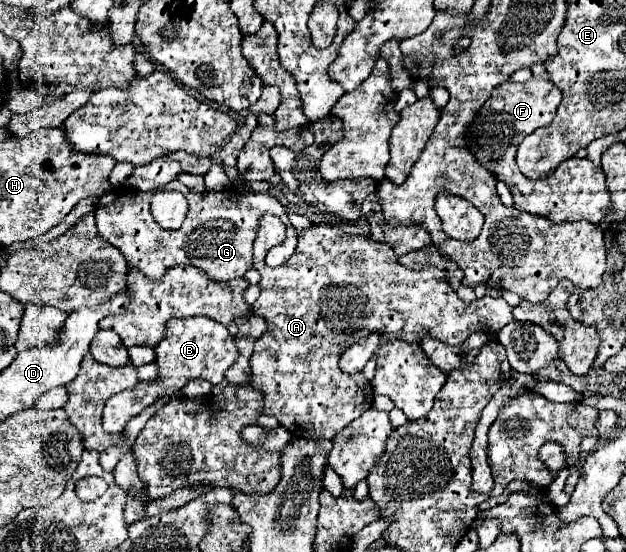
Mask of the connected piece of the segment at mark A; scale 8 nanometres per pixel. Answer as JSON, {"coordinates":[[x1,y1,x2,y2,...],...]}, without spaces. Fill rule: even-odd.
{"coordinates":[[313,224,311,228,297,232,297,240,299,240,299,242,297,242,295,254,293,254,285,264,275,266,275,268,268,266,263,258,261,258,261,260,255,260,255,252,253,252,253,267,259,272,261,277,259,281,261,296,259,296,257,302,253,304,253,314,265,318,265,322,267,322,267,332,255,342,255,352,253,352,253,356,251,356,251,384,253,384,257,390,261,390,263,396,265,396,263,414,275,416,275,418,279,420,279,424,281,424,283,428,287,428,287,430,289,430,293,436,297,436,297,438,305,438,305,440,327,438,327,440,333,440,335,434,339,434,347,424,351,424,355,418,359,418,365,410,369,410,369,408,373,406,373,390,371,390,371,386,369,386,369,380,367,380,363,374,345,374,345,372,339,370,339,366,337,366,337,356,341,356,343,350,345,350,345,348,341,346,341,342,347,340,347,338,351,338,351,334,347,334,347,332,335,332,335,330,339,330,339,328,355,328,357,334,359,334,359,338,365,338,365,336,369,336,371,332,387,334,389,339,394,337,405,340,405,342,409,342,409,344,417,344,417,346,421,344,423,336,431,336,431,338,435,338,435,340,439,340,439,342,445,342,445,344,449,344,449,346,459,346,459,344,463,344,475,330,477,330,477,332,487,332,487,328,491,328,493,332,499,332,507,322,513,320,513,316,511,316,511,306,509,306,503,298,485,296,485,298,479,298,479,300,475,300,475,302,471,302,471,304,465,304,463,300,457,298,457,294,455,294,453,288,449,286,447,278,443,276,443,270,439,270,439,268,435,268,435,266,425,266,425,268,419,270,419,272,417,272,417,270,409,270,409,268,405,268,405,266,401,266,401,264,397,262,397,254,393,252,393,248,391,248,389,244,375,242,375,240,363,238,363,236,351,236,351,234,345,234,343,230,339,230,339,228,335,228,335,226,329,226,329,224]]}

